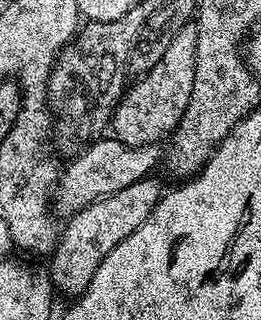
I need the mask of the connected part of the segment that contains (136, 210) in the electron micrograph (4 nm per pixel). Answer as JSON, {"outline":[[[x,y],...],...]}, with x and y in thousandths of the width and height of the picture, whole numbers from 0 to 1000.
{"outline":[[[563,556],[506,569],[506,581],[475,581],[475,594],[444,594],[444,606],[414,606],[352,631],[352,644],[280,666],[234,716],[222,763],[188,803],[184,847],[211,903],[264,931],[310,925],[337,881],[352,881],[352,856],[368,856],[383,819],[398,819],[398,806],[429,794],[521,706],[552,706],[552,681],[582,669],[625,609],[628,588],[590,556]]]}

